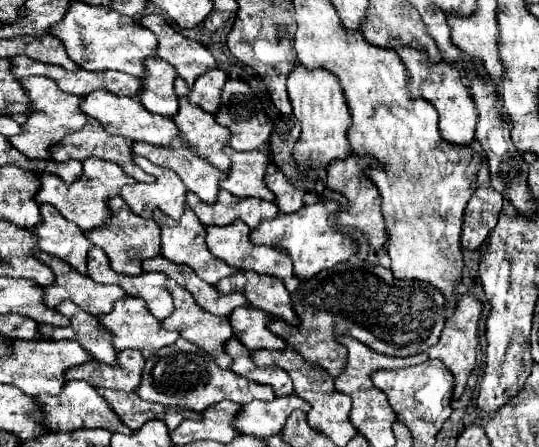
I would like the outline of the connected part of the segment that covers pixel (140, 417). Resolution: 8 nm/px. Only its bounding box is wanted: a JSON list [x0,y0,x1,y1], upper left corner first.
[96,388,198,430]

